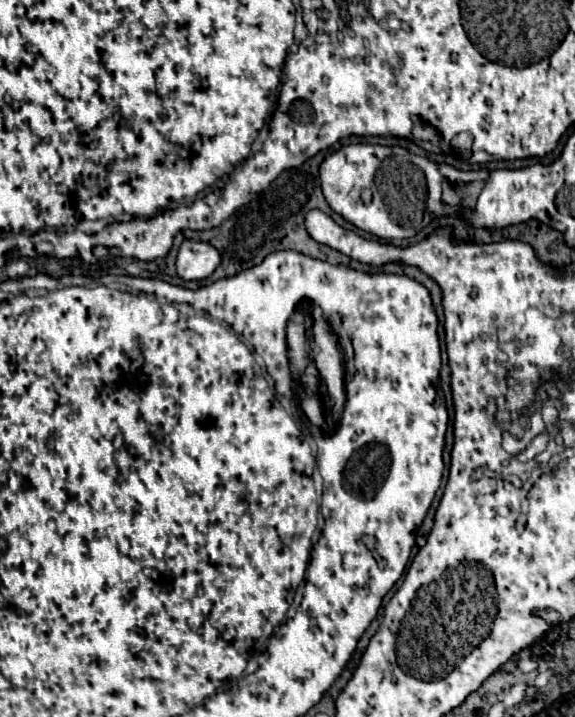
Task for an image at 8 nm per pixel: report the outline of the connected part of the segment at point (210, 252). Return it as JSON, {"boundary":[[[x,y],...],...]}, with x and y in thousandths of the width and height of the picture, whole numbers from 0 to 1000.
{"boundary":[[[322,333],[308,353],[308,384],[322,392],[346,392],[363,386],[381,364],[381,350],[367,339]]]}

